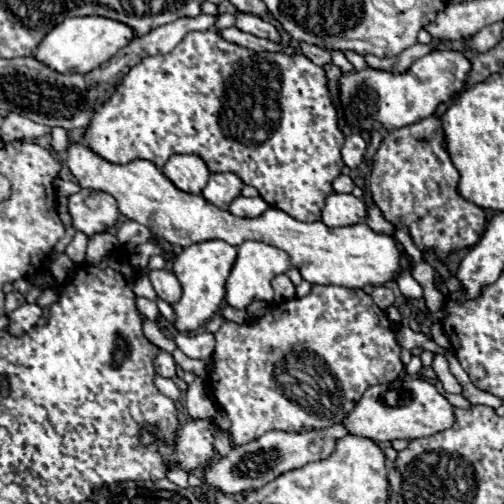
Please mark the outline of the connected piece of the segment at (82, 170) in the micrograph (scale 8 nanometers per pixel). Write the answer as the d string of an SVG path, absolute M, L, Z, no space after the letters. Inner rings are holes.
M72 142L66 152L68 168L82 188L112 194L126 218L144 224L154 236L164 238L174 246L186 248L204 240L224 240L238 246L244 240L262 240L288 252L292 266L298 268L302 278L310 284L334 284L344 288L364 288L368 284L382 286L394 280L394 276L400 276L404 270L402 256L406 256L408 268L412 268L412 260L404 250L400 250L398 240L394 236L374 232L366 222L330 228L320 220L296 220L278 208L268 208L258 218L238 218L214 204L208 204L202 196L178 190L150 160L138 158L128 164L112 164L82 142Z

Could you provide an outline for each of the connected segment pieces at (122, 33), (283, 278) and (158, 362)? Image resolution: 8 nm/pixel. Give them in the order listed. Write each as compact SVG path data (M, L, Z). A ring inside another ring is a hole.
M104 16L68 18L56 28L52 28L52 32L48 32L48 36L40 42L34 56L62 74L72 74L72 72L86 74L98 68L100 64L108 62L120 48L128 46L132 40L134 40L132 28L120 24L118 20L108 20Z
M280 274L272 280L272 288L274 288L274 300L282 302L282 300L290 300L294 298L294 284L290 282L290 278L286 274Z
M160 352L156 358L154 358L154 366L156 366L156 374L158 376L164 376L164 378L174 378L176 376L176 364L174 364L174 358L166 352Z

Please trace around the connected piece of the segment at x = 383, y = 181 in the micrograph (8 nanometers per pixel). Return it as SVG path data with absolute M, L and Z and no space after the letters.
M430 116L416 124L392 130L384 136L378 152L374 154L374 168L370 178L370 190L372 200L378 204L382 214L394 224L394 226L406 226L410 230L410 236L414 238L414 244L420 250L432 250L438 258L444 258L452 250L470 248L476 244L486 228L486 214L476 204L464 200L456 192L458 184L458 170L452 166L452 160L444 146L444 134L440 126L440 118Z

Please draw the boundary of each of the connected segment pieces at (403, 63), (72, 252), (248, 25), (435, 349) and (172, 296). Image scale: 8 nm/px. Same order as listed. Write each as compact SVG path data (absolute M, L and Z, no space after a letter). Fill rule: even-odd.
M432 40L432 44L424 46L424 44L414 44L412 48L406 48L400 56L394 56L394 58L378 58L378 56L372 56L372 54L366 54L366 62L370 68L376 68L376 70L384 70L384 72L394 72L394 74L402 74L406 72L414 60L418 60L420 56L428 54L430 50L434 50L434 44L438 40Z
M76 232L72 242L66 246L66 256L74 262L74 264L82 264L84 256L86 256L86 242L88 236L84 236L84 232Z
M236 12L236 28L240 28L242 32L250 32L258 38L266 38L272 42L280 42L282 36L276 30L276 26L260 16L254 14L244 14L244 12Z
M408 326L398 328L396 338L398 338L400 346L402 346L402 348L408 348L408 350L412 350L412 348L420 348L420 350L430 350L430 352L436 354L444 354L447 350L440 348L428 334L424 334L424 332L414 332L414 330L408 328Z
M154 270L150 272L150 280L152 280L152 286L156 290L156 294L168 302L168 304L176 304L176 300L180 300L182 296L182 288L180 288L180 282L176 280L176 276L168 270Z

